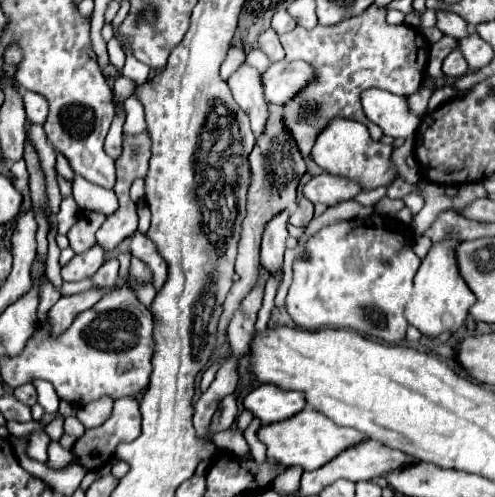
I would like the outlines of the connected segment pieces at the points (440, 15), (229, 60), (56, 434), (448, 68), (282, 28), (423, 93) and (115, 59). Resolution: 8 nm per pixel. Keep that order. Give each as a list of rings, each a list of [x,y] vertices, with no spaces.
[[[442,10],[436,12],[436,28],[438,28],[442,34],[448,34],[448,36],[452,36],[452,38],[456,38],[456,40],[468,36],[468,32],[470,32],[466,20],[462,20],[462,18],[460,18],[458,14],[454,14],[454,12],[442,12]]]
[[[230,48],[228,50],[228,56],[226,56],[226,60],[224,60],[224,64],[222,64],[222,68],[220,68],[220,72],[222,72],[222,78],[224,80],[228,80],[230,78],[230,74],[234,72],[234,68],[238,68],[240,64],[242,64],[242,60],[246,58],[246,54],[244,54],[244,50],[242,48]]]
[[[56,414],[56,418],[54,418],[54,420],[48,424],[46,432],[48,432],[48,436],[50,436],[52,440],[60,440],[60,436],[64,434],[62,424],[64,424],[64,416],[62,416],[62,414]]]
[[[454,50],[454,52],[450,52],[446,56],[446,60],[442,64],[442,72],[446,76],[450,76],[450,78],[460,78],[460,76],[464,76],[468,72],[468,64],[466,64],[464,56],[458,50]]]
[[[278,10],[278,12],[274,14],[274,18],[272,18],[272,28],[274,28],[278,34],[290,32],[290,30],[294,30],[294,26],[296,26],[296,22],[294,22],[294,18],[292,18],[286,10]]]
[[[426,80],[426,82],[422,84],[420,92],[416,92],[416,94],[412,94],[412,96],[408,98],[408,110],[410,110],[412,114],[416,114],[416,116],[422,116],[422,114],[426,112],[426,106],[428,106],[430,96],[432,96],[432,90],[430,90],[428,80]]]
[[[113,37],[107,43],[107,50],[110,63],[121,71],[125,64],[125,54],[120,46],[119,41],[115,37]]]

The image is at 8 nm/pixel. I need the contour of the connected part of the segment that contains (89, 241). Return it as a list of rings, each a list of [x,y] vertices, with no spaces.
[[[82,212],[78,222],[72,226],[72,230],[68,232],[68,240],[70,240],[70,248],[76,254],[86,252],[90,246],[94,246],[96,238],[96,230],[104,224],[106,216],[98,214],[98,212]]]

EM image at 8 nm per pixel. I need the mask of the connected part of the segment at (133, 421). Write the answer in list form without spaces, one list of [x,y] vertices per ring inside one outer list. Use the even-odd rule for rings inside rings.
[[[120,398],[114,402],[114,412],[112,416],[98,428],[88,428],[72,446],[72,462],[70,464],[78,464],[82,466],[86,472],[96,472],[100,470],[112,456],[114,456],[114,448],[122,442],[130,442],[136,440],[142,432],[142,416],[138,412],[138,398]]]

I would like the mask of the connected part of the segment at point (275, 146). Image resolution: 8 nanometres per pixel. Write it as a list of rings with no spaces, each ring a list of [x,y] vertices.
[[[270,104],[270,116],[266,122],[266,132],[262,132],[262,136],[256,140],[254,150],[250,152],[250,188],[248,188],[248,202],[246,202],[246,218],[242,222],[242,236],[238,242],[238,258],[236,258],[236,272],[240,276],[238,282],[234,282],[234,286],[230,288],[230,294],[226,296],[222,308],[222,320],[218,322],[218,344],[216,348],[220,348],[226,342],[226,328],[230,324],[230,316],[234,316],[234,312],[238,310],[238,304],[242,300],[242,296],[246,296],[246,292],[250,292],[250,288],[254,288],[254,280],[258,278],[258,268],[260,268],[260,240],[262,240],[262,232],[264,232],[264,224],[268,224],[268,220],[272,220],[278,212],[288,210],[290,206],[296,204],[296,188],[300,184],[300,178],[306,174],[306,162],[298,150],[298,146],[294,144],[294,138],[290,136],[290,132],[286,132],[284,120],[282,120],[282,108],[280,104]]]

